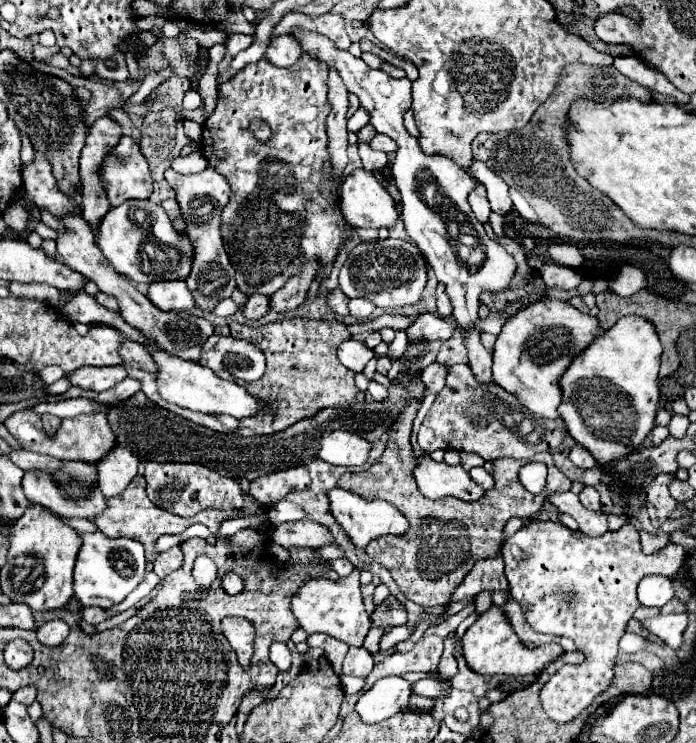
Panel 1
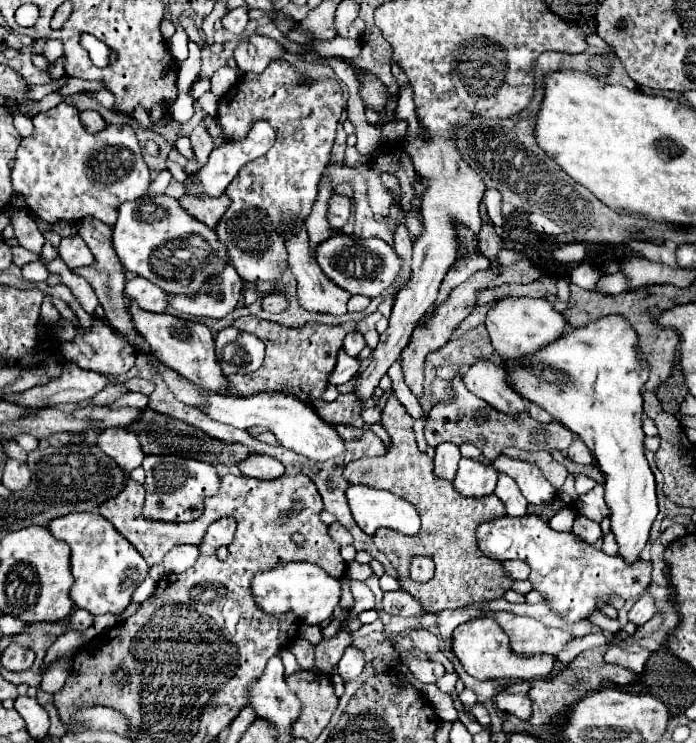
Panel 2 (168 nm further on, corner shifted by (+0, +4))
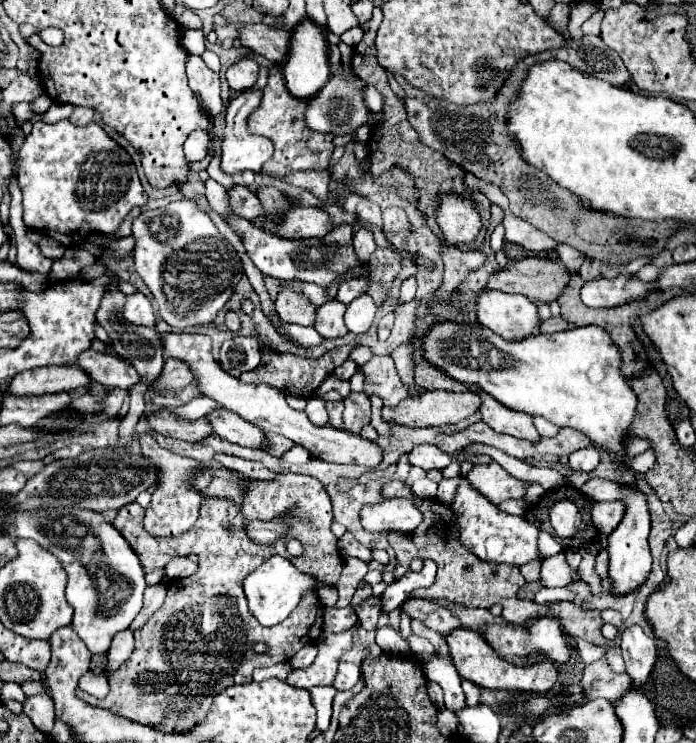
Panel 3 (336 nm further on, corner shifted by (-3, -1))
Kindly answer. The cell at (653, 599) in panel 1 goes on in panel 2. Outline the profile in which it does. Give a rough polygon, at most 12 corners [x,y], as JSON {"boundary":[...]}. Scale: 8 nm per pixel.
{"boundary":[[644,593],[628,611],[628,619],[642,627],[654,615],[654,601]]}

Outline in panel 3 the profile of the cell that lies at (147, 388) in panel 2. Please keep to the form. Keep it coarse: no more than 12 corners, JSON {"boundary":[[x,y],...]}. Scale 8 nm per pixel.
{"boundary":[[167,358],[149,392],[181,390],[193,380],[191,370]]}

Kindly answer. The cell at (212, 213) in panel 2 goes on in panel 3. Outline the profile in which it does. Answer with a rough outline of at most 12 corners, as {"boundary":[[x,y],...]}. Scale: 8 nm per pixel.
{"boundary":[[247,186],[227,190],[231,214],[255,220],[265,216],[261,202]]}

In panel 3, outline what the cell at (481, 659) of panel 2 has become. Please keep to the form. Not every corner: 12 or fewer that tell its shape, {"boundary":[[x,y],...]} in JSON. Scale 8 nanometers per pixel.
{"boundary":[[475,630],[447,636],[459,676],[481,688],[545,694],[553,662],[515,666]]}

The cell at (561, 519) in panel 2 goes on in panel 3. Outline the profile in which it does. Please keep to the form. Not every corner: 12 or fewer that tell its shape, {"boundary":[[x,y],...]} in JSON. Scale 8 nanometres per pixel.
{"boundary":[[539,532],[539,550],[543,556],[563,552],[563,544],[549,532]]}

